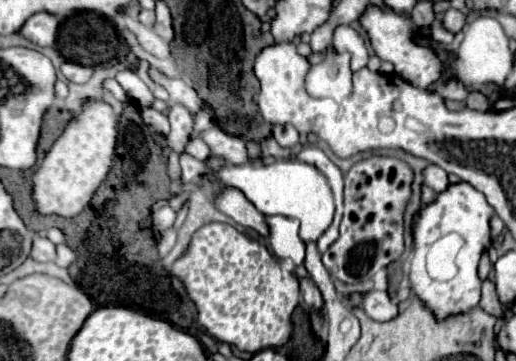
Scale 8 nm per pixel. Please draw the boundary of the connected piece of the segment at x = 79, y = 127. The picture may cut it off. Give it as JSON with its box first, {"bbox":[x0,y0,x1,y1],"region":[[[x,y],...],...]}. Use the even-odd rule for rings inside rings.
{"bbox":[33,101,117,217],"region":[[[103,101],[87,105],[65,129],[65,133],[53,143],[51,151],[45,155],[43,163],[33,175],[33,197],[37,201],[37,211],[43,215],[75,217],[91,201],[95,189],[105,181],[117,141],[117,119],[111,107]]]}

